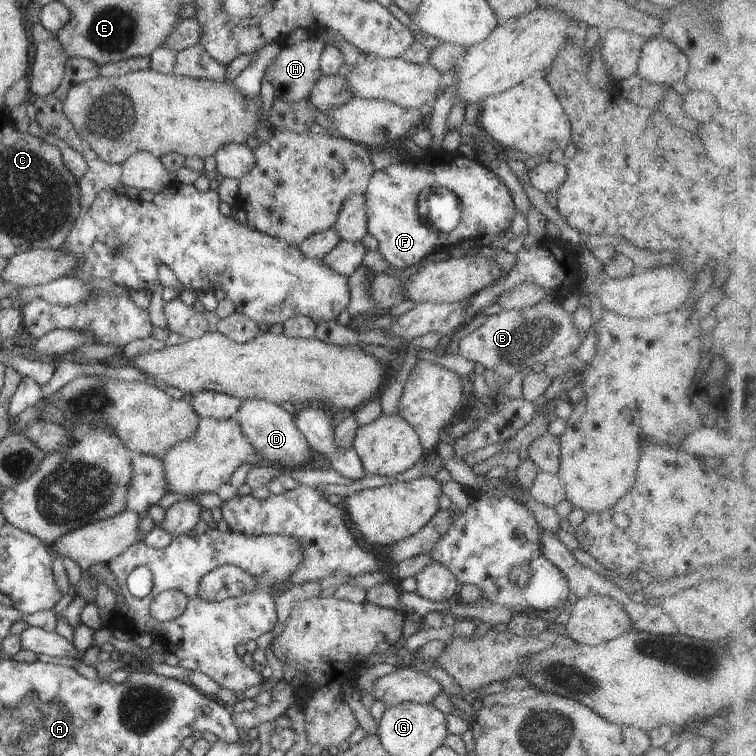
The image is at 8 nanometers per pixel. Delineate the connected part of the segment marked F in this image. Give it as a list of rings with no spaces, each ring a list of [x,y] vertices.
[[[432,152],[420,157],[412,156],[388,164],[386,168],[375,169],[370,177],[366,192],[367,232],[378,240],[379,253],[390,267],[404,269],[418,264],[423,258],[441,251],[450,251],[462,240],[477,240],[490,234],[498,239],[501,232],[508,230],[516,216],[515,204],[503,180],[487,165],[476,158],[450,153]]]

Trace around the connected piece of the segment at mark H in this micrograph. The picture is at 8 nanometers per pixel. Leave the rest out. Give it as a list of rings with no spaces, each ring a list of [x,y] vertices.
[[[308,38],[298,44],[287,45],[276,51],[276,58],[266,68],[264,78],[272,84],[275,90],[275,98],[284,101],[298,101],[306,99],[318,78],[323,75],[320,68],[320,56],[324,52],[325,43],[317,38]]]

